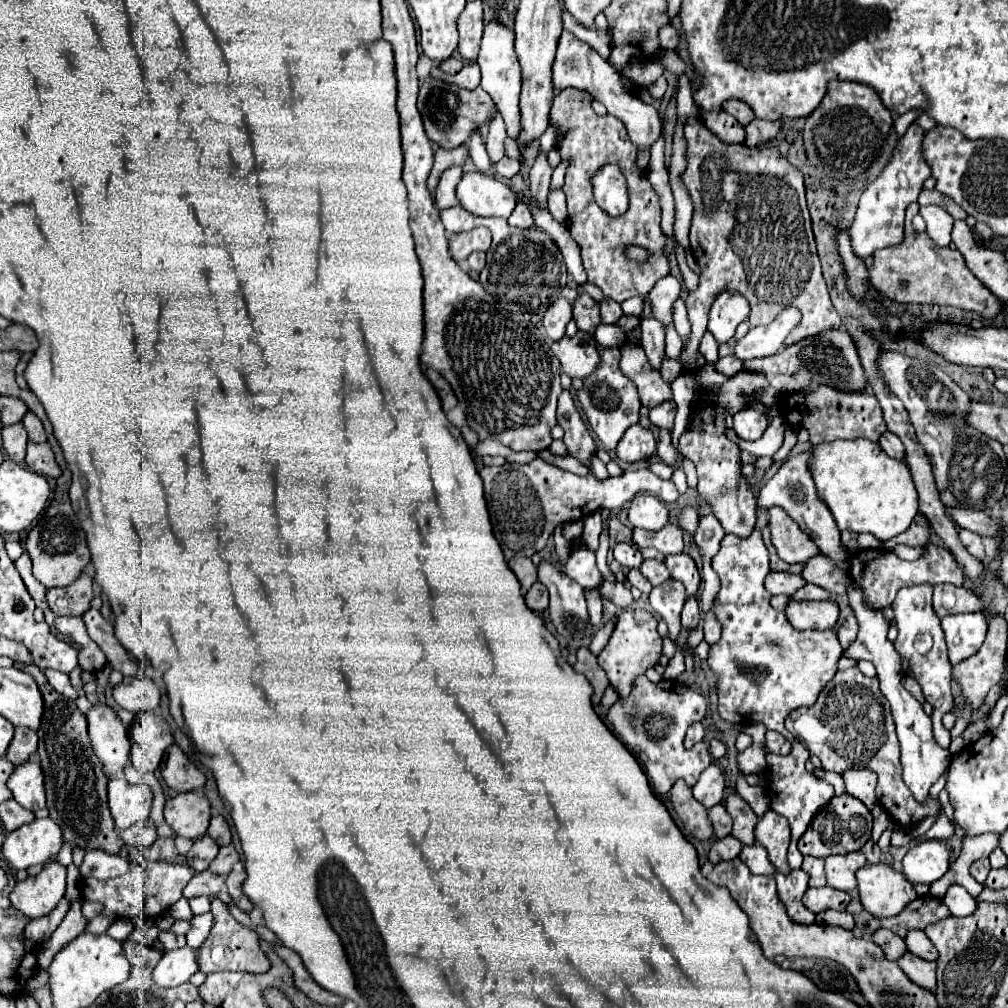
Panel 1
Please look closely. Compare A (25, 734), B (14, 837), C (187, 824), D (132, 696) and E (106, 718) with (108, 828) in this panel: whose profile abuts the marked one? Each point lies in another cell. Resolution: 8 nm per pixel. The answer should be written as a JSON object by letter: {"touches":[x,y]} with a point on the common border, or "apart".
{"A":{"touches":[37,742]},"B":{"touches":[59,827]},"C":"apart","D":"apart","E":{"touches":[92,750]}}

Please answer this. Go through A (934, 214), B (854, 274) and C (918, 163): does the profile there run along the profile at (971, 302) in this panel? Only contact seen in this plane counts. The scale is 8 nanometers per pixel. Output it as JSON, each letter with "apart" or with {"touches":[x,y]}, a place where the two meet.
{"A":{"touches":[933,241]},"B":{"touches":[868,280]},"C":{"touches":[903,231]}}

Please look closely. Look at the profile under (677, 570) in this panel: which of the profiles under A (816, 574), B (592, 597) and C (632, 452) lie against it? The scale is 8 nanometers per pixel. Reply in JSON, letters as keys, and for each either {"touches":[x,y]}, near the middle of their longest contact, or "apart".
{"A":"apart","B":"apart","C":"apart"}

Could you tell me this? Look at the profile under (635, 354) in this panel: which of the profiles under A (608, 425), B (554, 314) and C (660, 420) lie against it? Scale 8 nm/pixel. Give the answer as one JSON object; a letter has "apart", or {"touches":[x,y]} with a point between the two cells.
{"A":{"touches":[627,376]},"B":"apart","C":{"touches":[661,402]}}

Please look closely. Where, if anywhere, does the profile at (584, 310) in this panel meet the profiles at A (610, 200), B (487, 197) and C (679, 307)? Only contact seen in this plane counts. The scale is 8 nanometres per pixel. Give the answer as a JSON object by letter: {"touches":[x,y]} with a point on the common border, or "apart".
{"A":"apart","B":"apart","C":"apart"}

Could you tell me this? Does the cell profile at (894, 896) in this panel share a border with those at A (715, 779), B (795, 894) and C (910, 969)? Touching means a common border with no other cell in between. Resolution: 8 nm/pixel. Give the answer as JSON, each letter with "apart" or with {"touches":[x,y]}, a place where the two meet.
{"A":"apart","B":"apart","C":"apart"}

